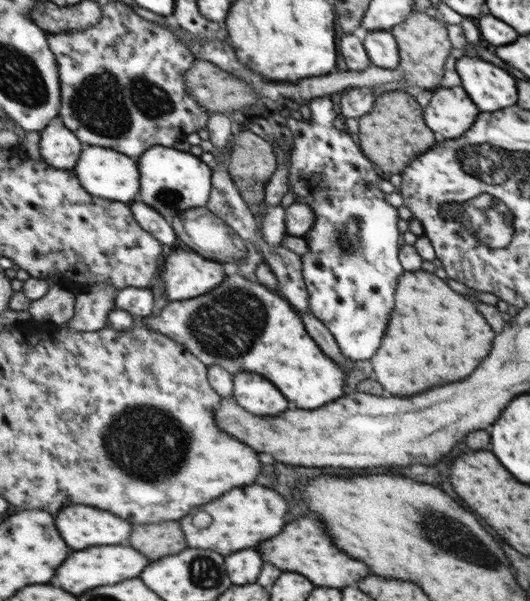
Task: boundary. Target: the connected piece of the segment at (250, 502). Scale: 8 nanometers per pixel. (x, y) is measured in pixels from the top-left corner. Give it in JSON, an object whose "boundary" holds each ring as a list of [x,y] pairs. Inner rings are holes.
{"boundary":[[[246,486],[242,490],[230,490],[226,498],[216,498],[214,502],[208,502],[206,506],[200,506],[194,510],[194,514],[188,514],[182,522],[182,530],[186,530],[186,538],[190,538],[190,548],[206,548],[206,550],[222,550],[222,554],[232,554],[242,548],[254,548],[266,538],[272,538],[274,534],[282,532],[286,524],[288,514],[288,502],[274,490],[264,486]],[[196,512],[208,512],[212,516],[212,524],[204,530],[196,528],[192,524],[192,518]]]}

